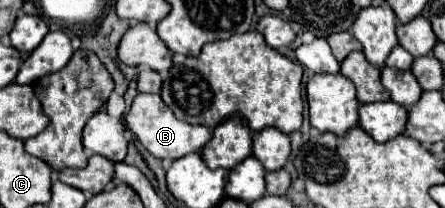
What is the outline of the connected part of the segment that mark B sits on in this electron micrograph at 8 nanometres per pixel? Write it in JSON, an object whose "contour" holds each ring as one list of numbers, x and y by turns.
{"contour":[[138,93,126,115,126,123,138,135,140,143,158,159,180,159,188,153,200,153,212,139,212,131,208,127,180,121,156,93]]}

